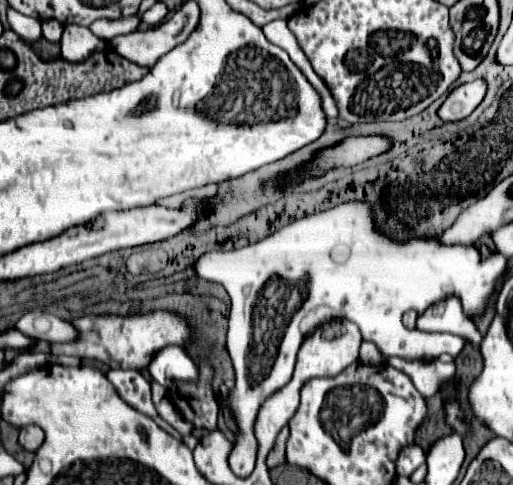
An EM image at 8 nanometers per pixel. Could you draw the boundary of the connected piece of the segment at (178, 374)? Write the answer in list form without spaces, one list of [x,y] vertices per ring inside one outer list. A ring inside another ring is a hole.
[[[167,346],[151,358],[149,374],[153,380],[157,380],[161,386],[168,388],[174,380],[195,380],[197,378],[197,366],[187,356],[183,348]]]

